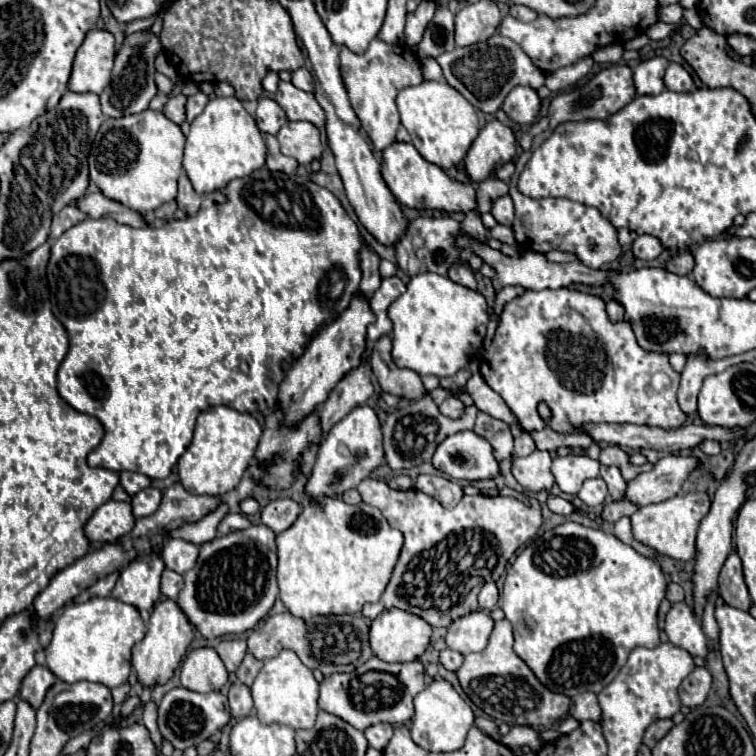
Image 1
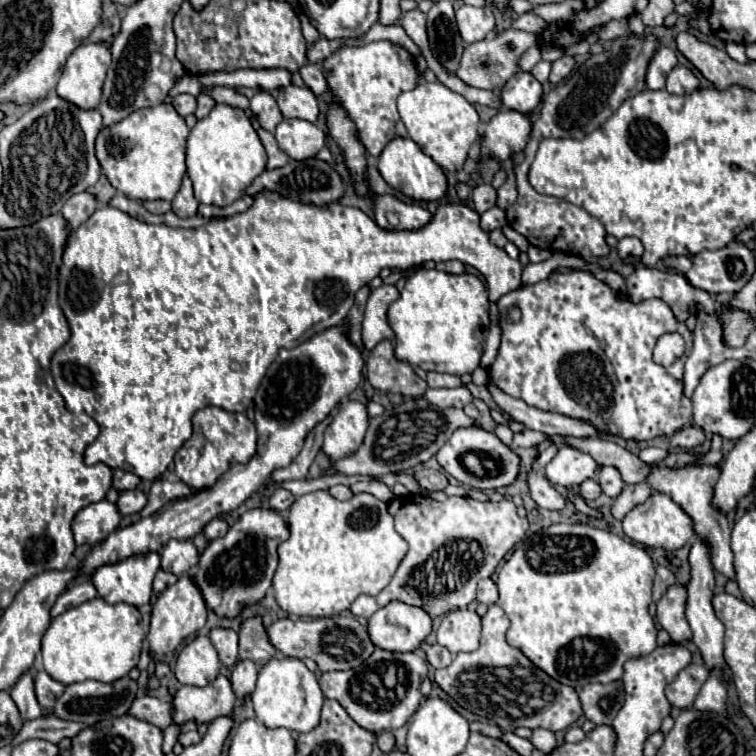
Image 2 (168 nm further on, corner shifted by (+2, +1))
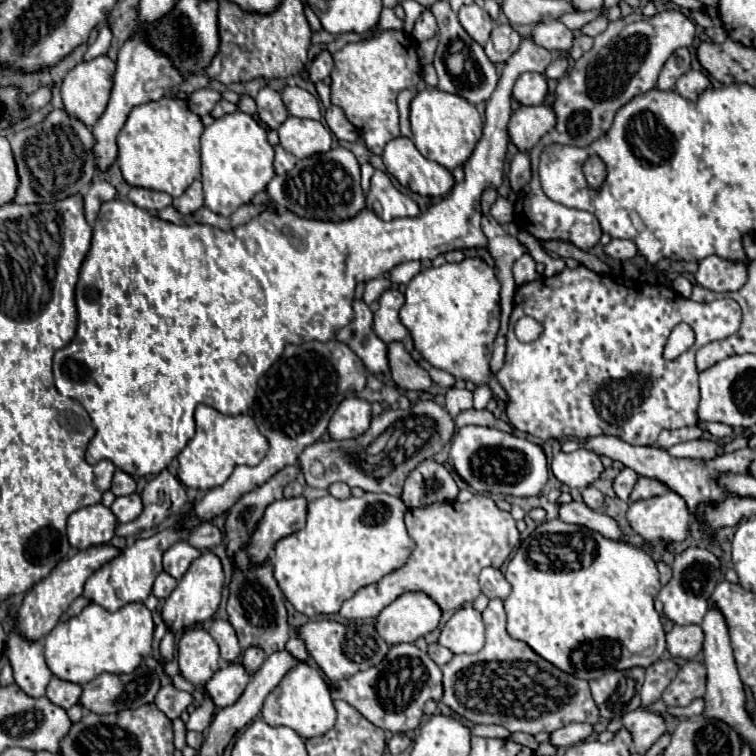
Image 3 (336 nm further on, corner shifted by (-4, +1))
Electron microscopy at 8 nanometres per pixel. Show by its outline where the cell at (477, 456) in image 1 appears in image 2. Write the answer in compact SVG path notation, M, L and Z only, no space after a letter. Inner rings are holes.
M477 426L457 428L457 430L453 432L453 436L445 442L445 446L437 452L437 460L439 460L441 468L443 468L447 474L451 474L451 476L457 478L459 482L463 482L463 484L467 484L467 486L473 486L473 488L479 488L479 490L487 490L487 488L495 490L495 488L507 486L507 484L511 484L511 482L515 480L515 476L517 476L517 472L519 472L519 458L517 458L517 454L515 454L511 448L507 448L493 432L487 432L487 430L477 428ZM467 452L471 452L471 454L475 454L475 456L479 458L481 468L483 468L483 476L475 476L475 474L471 474L471 472L465 468L463 456L465 456Z

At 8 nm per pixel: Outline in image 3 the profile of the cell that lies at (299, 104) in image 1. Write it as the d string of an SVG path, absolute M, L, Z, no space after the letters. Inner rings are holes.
M285 86L281 96L283 96L283 102L291 116L321 120L319 100L313 94L309 94L307 90L303 90L299 86Z

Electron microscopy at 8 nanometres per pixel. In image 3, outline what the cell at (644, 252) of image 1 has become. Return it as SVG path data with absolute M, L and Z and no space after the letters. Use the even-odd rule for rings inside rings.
M613 238L609 244L603 246L603 252L609 256L609 258L615 258L615 260L629 260L637 254L637 248L631 240L617 240Z

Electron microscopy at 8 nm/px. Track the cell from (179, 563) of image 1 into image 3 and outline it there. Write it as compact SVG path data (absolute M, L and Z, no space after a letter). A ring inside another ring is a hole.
M181 540L181 542L173 544L173 546L163 554L163 570L165 570L167 574L171 574L175 580L179 580L179 578L187 572L189 564L191 564L199 554L201 554L199 550L195 550L195 548L189 546L185 540Z

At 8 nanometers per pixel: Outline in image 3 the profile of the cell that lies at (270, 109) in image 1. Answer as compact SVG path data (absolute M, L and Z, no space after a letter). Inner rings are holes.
M265 86L259 90L257 98L257 112L259 112L259 118L273 130L277 130L289 116L283 100L281 100L281 94L275 92L273 88Z

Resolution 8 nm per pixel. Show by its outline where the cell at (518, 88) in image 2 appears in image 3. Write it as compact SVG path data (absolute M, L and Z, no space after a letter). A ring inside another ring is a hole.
M523 72L513 88L513 98L523 106L543 104L547 94L547 76L539 72Z

